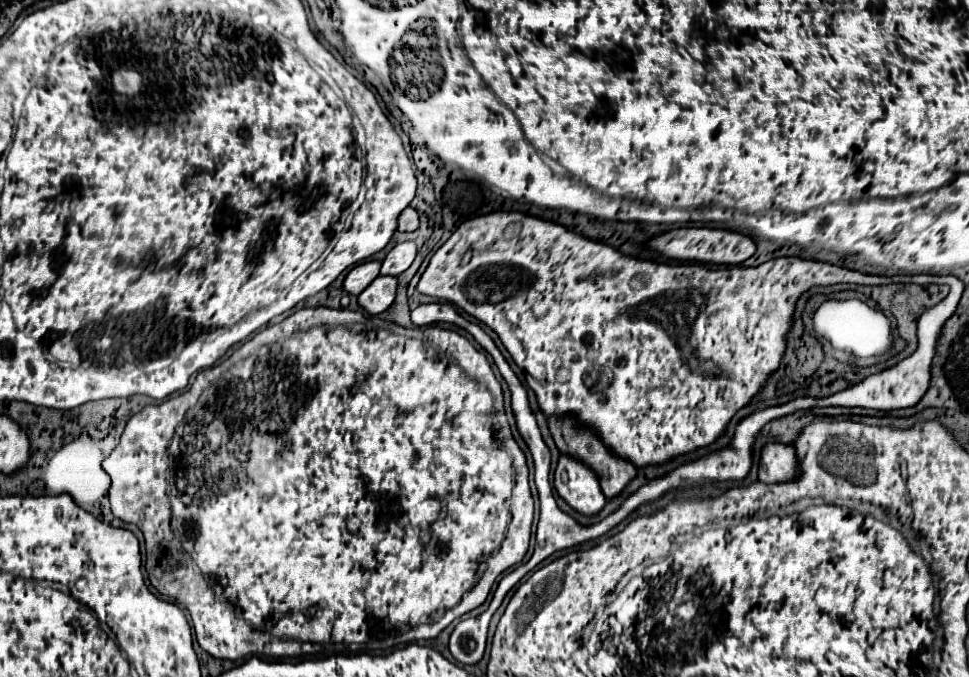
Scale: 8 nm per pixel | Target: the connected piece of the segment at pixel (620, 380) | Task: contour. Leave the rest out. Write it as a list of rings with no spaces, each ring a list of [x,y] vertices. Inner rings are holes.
[[[491,212],[483,214],[477,218],[471,218],[463,222],[453,236],[433,254],[427,270],[423,272],[417,290],[421,294],[449,300],[463,308],[467,314],[475,316],[477,320],[485,322],[489,328],[493,328],[511,358],[517,362],[517,366],[523,368],[525,378],[529,386],[537,392],[537,402],[539,409],[547,416],[551,414],[567,414],[573,412],[581,424],[595,428],[597,436],[613,448],[615,454],[621,458],[629,458],[635,466],[647,466],[647,464],[663,464],[665,460],[691,452],[699,446],[707,446],[717,440],[719,434],[723,434],[727,422],[733,418],[733,414],[747,406],[753,398],[753,394],[759,392],[759,388],[765,384],[765,378],[779,366],[779,346],[783,346],[783,336],[785,330],[791,326],[791,316],[797,298],[809,290],[813,284],[839,284],[839,282],[855,282],[855,284],[891,284],[891,282],[907,282],[907,276],[871,276],[871,274],[861,274],[857,270],[847,270],[835,264],[827,262],[813,262],[813,260],[803,260],[803,258],[775,258],[769,260],[757,268],[743,268],[743,266],[731,266],[731,268],[721,268],[721,270],[707,270],[695,264],[687,266],[671,266],[671,264],[657,264],[649,260],[635,260],[629,256],[623,256],[615,248],[593,242],[589,238],[577,236],[573,232],[567,232],[563,226],[541,220],[535,216],[523,216],[521,212]],[[511,224],[521,224],[521,230],[513,236],[507,236],[507,228]],[[471,252],[471,258],[467,264],[465,256]]]

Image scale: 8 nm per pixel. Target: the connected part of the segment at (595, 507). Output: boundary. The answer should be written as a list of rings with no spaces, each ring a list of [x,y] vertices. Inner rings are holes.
[[[561,454],[557,462],[555,488],[571,508],[589,516],[597,514],[605,504],[605,496],[601,494],[601,486],[593,470],[589,470],[589,466],[581,466],[577,458],[565,458],[565,454]]]

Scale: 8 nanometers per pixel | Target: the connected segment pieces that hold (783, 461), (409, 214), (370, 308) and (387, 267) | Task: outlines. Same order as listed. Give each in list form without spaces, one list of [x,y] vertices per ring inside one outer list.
[[[769,442],[761,448],[763,462],[759,464],[761,482],[785,482],[797,474],[797,456],[793,446],[781,442]]]
[[[407,206],[399,214],[399,230],[401,232],[411,232],[411,230],[417,230],[417,228],[419,228],[419,216],[411,206]]]
[[[377,276],[377,280],[373,280],[371,286],[359,294],[359,304],[371,314],[379,314],[393,304],[395,290],[397,290],[397,278]]]
[[[401,242],[397,244],[387,258],[383,260],[383,268],[381,274],[389,274],[389,276],[399,276],[401,272],[405,272],[413,260],[417,256],[417,244],[415,242]]]

